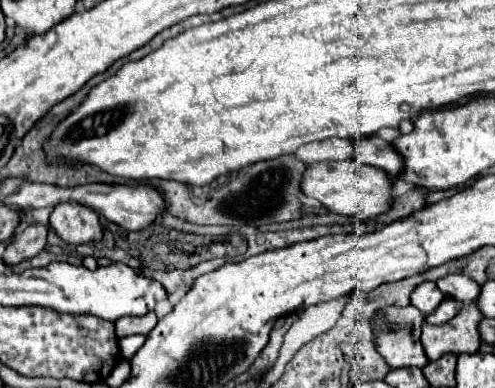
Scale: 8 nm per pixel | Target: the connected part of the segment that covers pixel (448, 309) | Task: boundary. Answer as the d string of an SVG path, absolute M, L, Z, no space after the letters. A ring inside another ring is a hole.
M446 298L446 300L436 308L436 312L426 318L426 322L428 322L428 324L436 324L436 326L438 326L438 324L444 324L444 322L452 320L462 306L464 306L462 302L456 302L456 300L452 300L452 298Z

